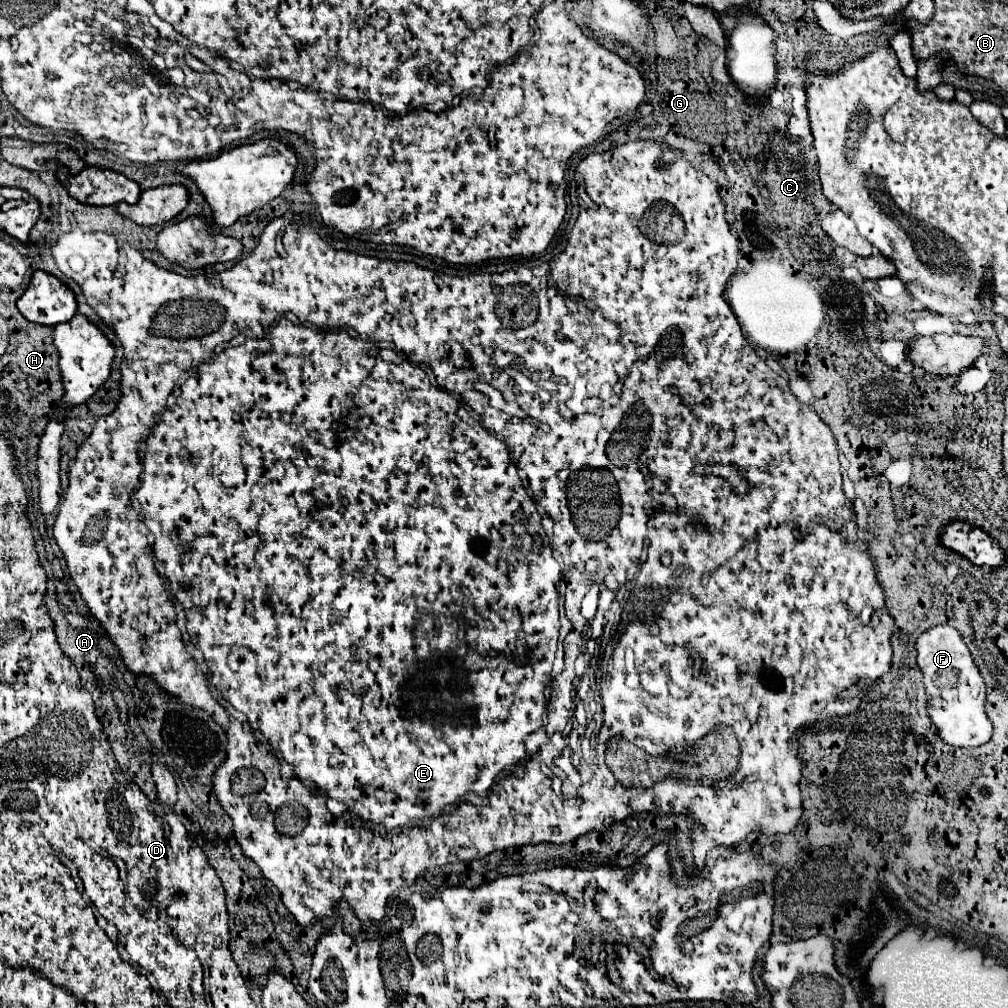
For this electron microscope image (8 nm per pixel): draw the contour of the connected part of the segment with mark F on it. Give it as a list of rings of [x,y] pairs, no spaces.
[[[937,625],[925,631],[916,641],[917,664],[927,689],[929,717],[937,727],[937,735],[951,747],[979,747],[991,737],[991,721],[987,717],[987,685],[979,673],[963,635],[949,627]]]

